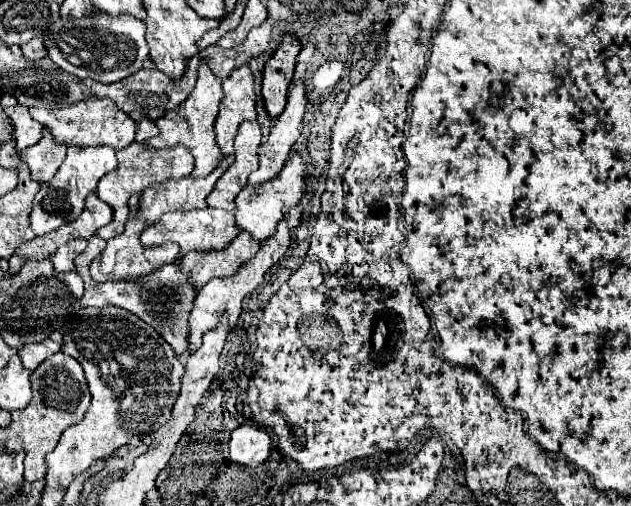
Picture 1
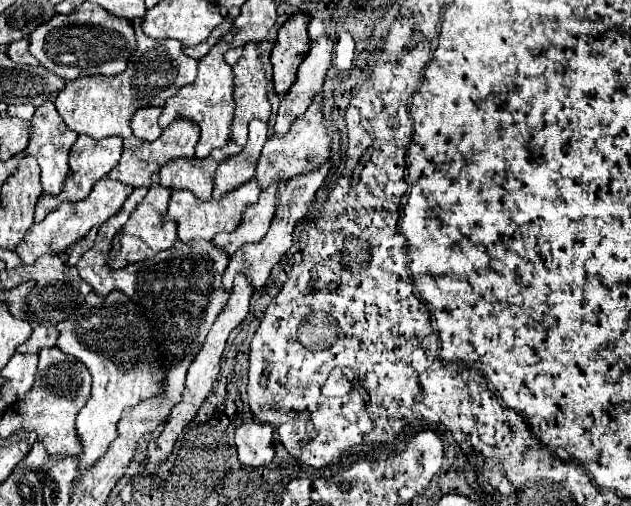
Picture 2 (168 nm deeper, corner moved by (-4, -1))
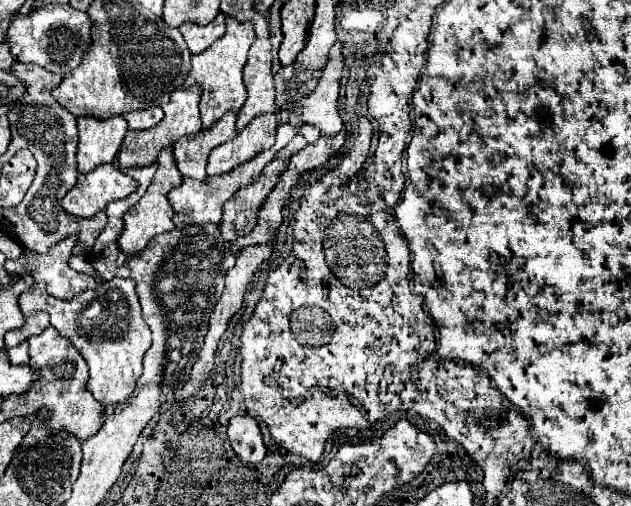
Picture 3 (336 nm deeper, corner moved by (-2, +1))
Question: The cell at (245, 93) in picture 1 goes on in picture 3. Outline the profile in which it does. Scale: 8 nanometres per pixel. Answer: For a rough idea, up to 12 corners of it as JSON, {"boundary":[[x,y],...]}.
{"boundary":[[255,38],[243,70],[247,100],[237,130],[275,112],[271,44]]}

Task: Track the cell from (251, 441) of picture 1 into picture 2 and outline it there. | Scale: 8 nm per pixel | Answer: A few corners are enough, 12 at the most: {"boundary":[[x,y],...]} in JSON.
{"boundary":[[259,422],[235,430],[245,466],[273,460],[273,428]]}

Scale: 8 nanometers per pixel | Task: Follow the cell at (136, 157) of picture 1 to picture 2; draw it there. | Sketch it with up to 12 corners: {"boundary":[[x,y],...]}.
{"boundary":[[177,118],[155,142],[127,136],[111,180],[151,186],[167,160],[193,156],[199,126]]}

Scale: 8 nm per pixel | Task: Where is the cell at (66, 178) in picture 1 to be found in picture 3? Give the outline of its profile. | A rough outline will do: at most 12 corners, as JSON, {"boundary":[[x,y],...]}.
{"boundary":[[79,118],[77,172],[113,164],[127,122]]}

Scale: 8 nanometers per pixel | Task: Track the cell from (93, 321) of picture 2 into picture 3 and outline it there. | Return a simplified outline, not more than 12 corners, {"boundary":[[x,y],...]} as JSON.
{"boundary":[[133,280],[99,282],[69,302],[35,282],[23,316],[51,326],[89,364],[107,416],[133,394],[151,330]]}

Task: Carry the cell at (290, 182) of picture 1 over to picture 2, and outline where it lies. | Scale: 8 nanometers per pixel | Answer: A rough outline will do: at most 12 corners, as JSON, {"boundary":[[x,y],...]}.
{"boundary":[[323,94],[269,138],[257,166],[259,188],[329,160]]}

